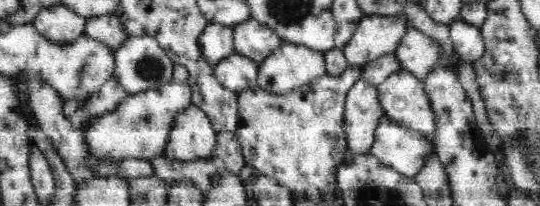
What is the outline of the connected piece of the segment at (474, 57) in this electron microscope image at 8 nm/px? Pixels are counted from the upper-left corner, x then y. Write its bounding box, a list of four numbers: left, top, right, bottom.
[449,19,486,63]

